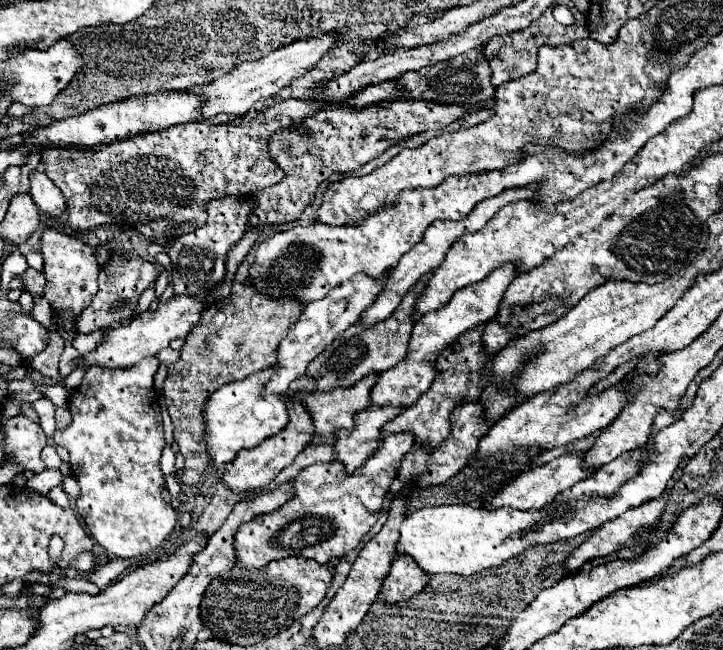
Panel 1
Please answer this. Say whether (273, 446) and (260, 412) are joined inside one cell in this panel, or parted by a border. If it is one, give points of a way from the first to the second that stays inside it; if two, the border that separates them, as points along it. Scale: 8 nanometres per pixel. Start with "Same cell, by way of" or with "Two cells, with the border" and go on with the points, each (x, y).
Two cells, with the border (236, 458), (240, 451), (256, 447), (256, 445), (265, 441), (268, 437), (273, 437), (280, 433), (286, 427), (289, 415), (285, 402)

